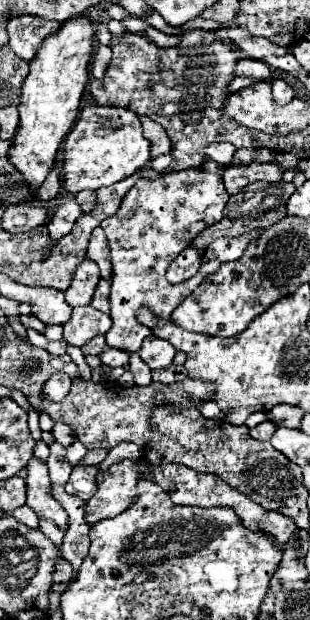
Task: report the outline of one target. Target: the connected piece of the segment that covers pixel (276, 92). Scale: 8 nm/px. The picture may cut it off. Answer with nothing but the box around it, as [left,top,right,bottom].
[272,80,294,106]

